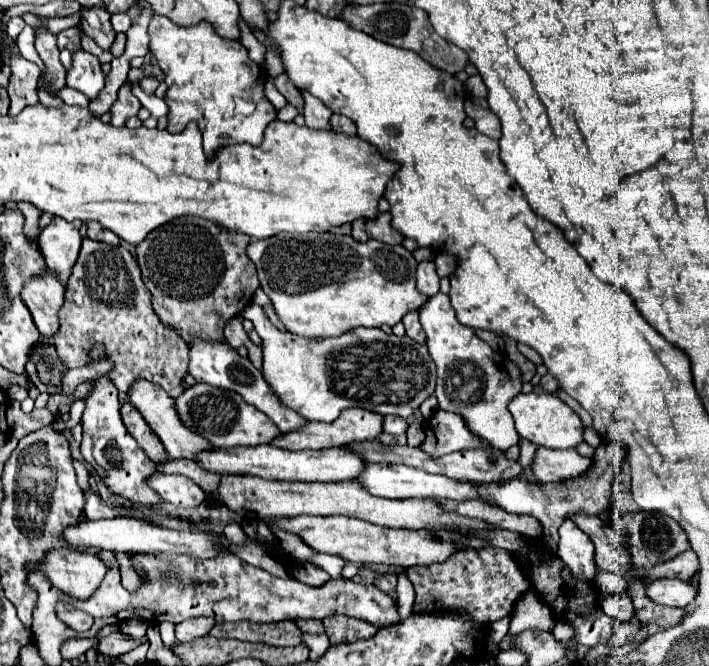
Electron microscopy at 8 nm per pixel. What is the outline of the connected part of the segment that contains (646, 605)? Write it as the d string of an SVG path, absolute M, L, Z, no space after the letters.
M632 569L626 573L626 583L628 583L628 593L632 595L632 601L638 620L641 622L640 633L636 635L636 641L642 641L658 631L666 631L668 627L674 627L680 623L686 611L665 605L652 603L648 597L644 597L644 587L642 583L636 583L632 577Z

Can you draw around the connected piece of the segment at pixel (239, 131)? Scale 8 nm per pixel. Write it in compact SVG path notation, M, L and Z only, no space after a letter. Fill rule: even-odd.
M162 15L152 17L148 25L148 35L150 35L150 53L156 57L160 69L166 75L166 85L170 87L166 93L166 103L170 103L170 113L168 113L170 133L180 133L190 121L196 121L204 137L204 153L208 157L214 157L214 153L226 145L236 145L236 143L260 145L266 125L276 119L276 111L264 95L264 81L266 81L264 69L248 57L248 51L244 49L240 41L222 39L220 35L216 35L212 25L208 23L198 23L192 27L178 27ZM234 97L240 97L246 101L252 99L252 103L256 105L256 111L250 117L234 117Z

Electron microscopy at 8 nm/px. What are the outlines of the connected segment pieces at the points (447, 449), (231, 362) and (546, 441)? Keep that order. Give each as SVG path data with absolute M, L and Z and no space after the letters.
M434 411L432 417L424 423L424 427L430 435L422 441L420 449L432 457L442 457L454 451L484 447L482 441L476 435L472 435L468 427L464 427L464 419L456 413Z
M200 339L190 343L190 375L194 375L202 383L208 383L208 385L214 385L220 389L228 389L228 391L236 391L238 395L242 395L242 399L246 403L250 403L256 409L260 409L262 413L266 413L278 425L278 429L282 433L292 433L306 425L304 417L296 415L296 411L284 407L280 401L276 401L276 397L272 397L272 391L268 389L268 383L264 381L260 371L250 363L250 359L240 357L228 343L208 343L208 341L200 341Z
M532 391L532 393L518 393L510 405L508 405L514 423L516 423L516 431L522 439L528 439L534 445L540 447L550 447L550 449L572 449L578 443L582 443L582 431L584 425L580 421L580 417L556 395L546 393L546 391Z

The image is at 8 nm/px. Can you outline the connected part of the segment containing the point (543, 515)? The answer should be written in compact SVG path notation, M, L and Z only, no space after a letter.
M606 441L602 443L596 453L594 453L594 463L592 467L584 473L584 477L576 477L564 483L530 483L524 479L514 479L510 483L492 483L492 485L480 485L480 493L488 499L488 503L494 503L502 507L508 513L522 513L522 515L534 515L540 519L540 523L546 527L546 539L548 551L556 553L558 547L558 527L564 523L564 519L570 519L576 513L582 515L600 515L610 507L610 497L612 497L612 485L620 475L622 463L626 461L626 451L620 443Z

